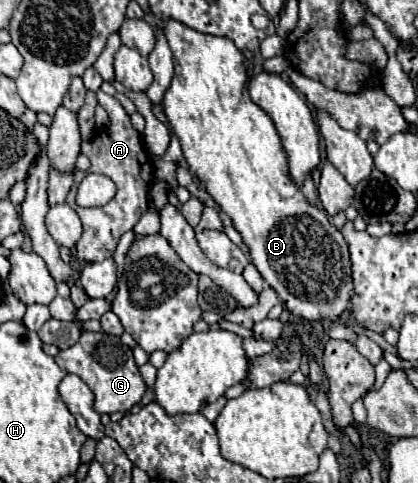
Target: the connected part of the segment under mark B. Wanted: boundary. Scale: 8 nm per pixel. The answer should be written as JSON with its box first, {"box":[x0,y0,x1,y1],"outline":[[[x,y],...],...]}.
{"box":[162,19,352,321],"outline":[[[174,19],[166,23],[164,35],[174,53],[174,79],[164,95],[162,107],[174,135],[180,139],[182,153],[192,173],[204,183],[208,195],[220,205],[220,209],[232,217],[234,227],[250,247],[252,263],[284,301],[288,311],[308,321],[336,321],[344,309],[348,309],[352,295],[350,253],[346,241],[330,223],[328,215],[318,207],[308,205],[302,191],[290,181],[286,171],[286,153],[282,151],[276,127],[248,95],[244,55],[230,39],[204,35]]]}

